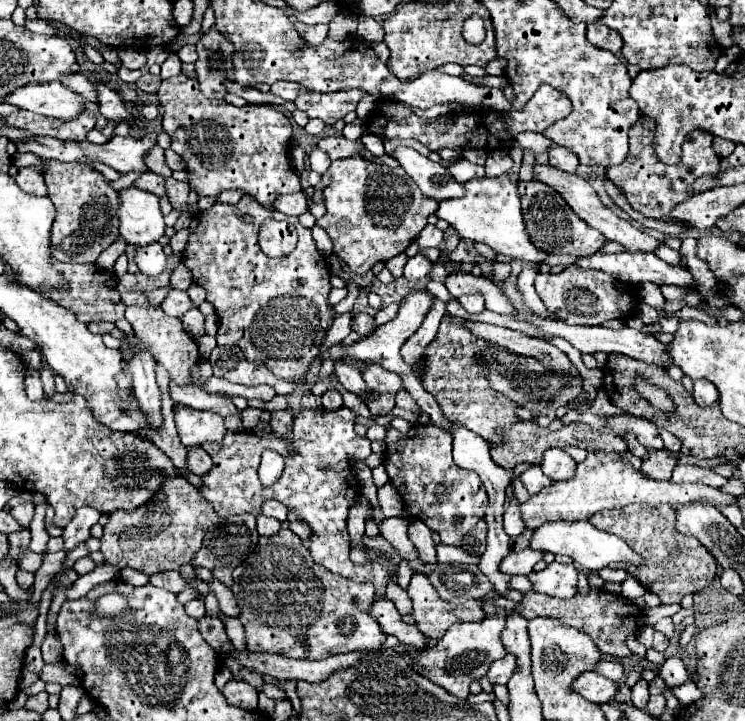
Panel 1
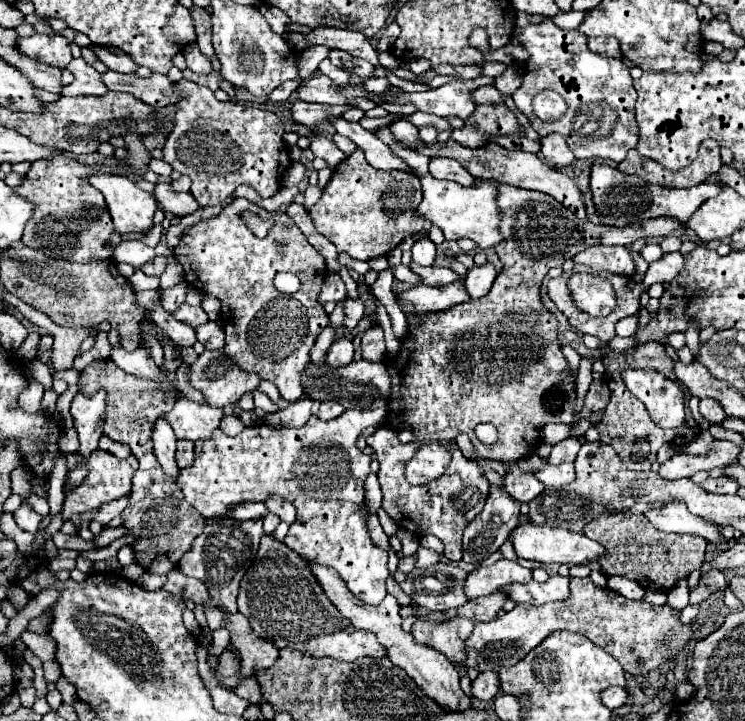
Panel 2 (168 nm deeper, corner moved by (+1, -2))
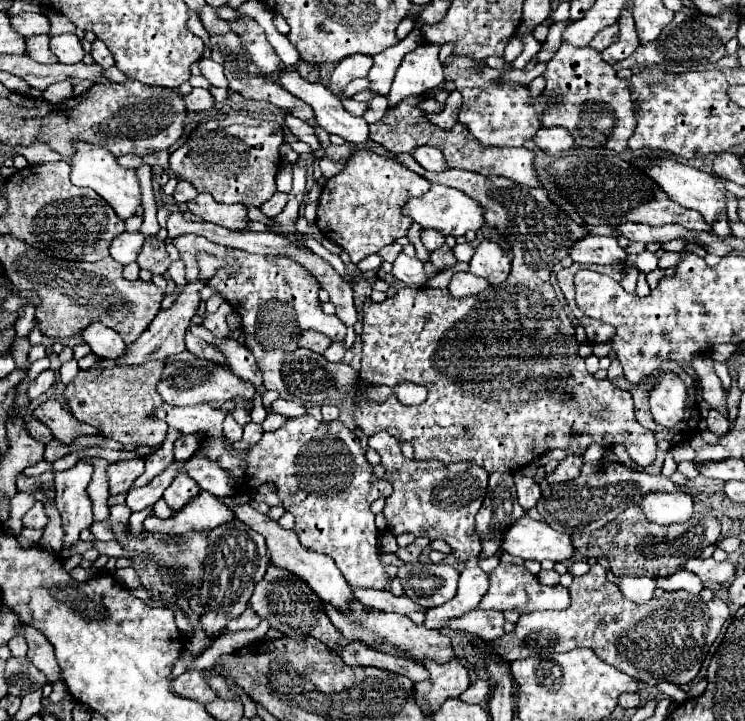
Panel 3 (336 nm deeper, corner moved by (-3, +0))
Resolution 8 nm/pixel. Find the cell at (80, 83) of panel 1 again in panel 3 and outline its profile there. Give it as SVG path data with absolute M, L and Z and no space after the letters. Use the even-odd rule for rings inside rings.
M61 81L61 83L53 83L47 91L43 91L43 99L51 101L51 103L59 103L65 101L73 95L73 85L71 81Z

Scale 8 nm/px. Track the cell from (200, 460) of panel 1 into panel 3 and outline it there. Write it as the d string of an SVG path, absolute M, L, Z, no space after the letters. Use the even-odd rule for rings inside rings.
M181 435L175 441L175 447L173 447L175 461L187 461L197 451L197 445L199 445L197 437L193 437L193 435Z

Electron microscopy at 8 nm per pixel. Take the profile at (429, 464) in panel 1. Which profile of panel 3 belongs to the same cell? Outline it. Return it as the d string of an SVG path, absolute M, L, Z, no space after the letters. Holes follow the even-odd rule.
M385 431L371 435L369 447L379 453L381 465L385 467L383 479L393 485L393 493L385 499L383 507L391 533L413 533L415 537L443 539L451 545L453 555L461 561L479 557L481 539L475 531L475 515L485 499L489 473L467 461L451 465L441 463L441 469L419 469L417 461L409 461L401 455L397 439Z

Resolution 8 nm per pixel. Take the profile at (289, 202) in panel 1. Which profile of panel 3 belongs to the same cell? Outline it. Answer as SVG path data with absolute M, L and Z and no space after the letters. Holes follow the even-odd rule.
M277 191L267 203L261 205L261 211L263 211L263 215L267 215L267 217L277 217L277 215L283 211L283 207L287 205L287 201L289 201L289 195Z

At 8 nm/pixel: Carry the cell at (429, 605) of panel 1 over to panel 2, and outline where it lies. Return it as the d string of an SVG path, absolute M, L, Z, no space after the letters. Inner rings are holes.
M417 615L411 633L417 639L417 643L441 651L455 667L461 667L461 663L465 661L463 641L469 637L473 625L475 623L465 617L453 617L449 621L431 623Z

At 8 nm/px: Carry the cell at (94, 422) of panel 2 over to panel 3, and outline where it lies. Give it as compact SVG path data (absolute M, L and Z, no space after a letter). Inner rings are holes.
M79 461L69 471L55 473L55 505L61 513L63 529L67 529L67 539L73 539L73 545L79 541L79 533L93 523L91 501L85 493L91 475L93 465L87 461Z

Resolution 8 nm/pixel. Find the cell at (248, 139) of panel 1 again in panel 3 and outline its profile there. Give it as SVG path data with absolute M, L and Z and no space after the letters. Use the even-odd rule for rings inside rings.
M231 113L231 117L221 117L195 127L189 139L185 141L185 145L181 145L177 151L171 153L171 169L177 175L181 175L185 181L193 183L193 187L199 193L207 191L221 203L243 203L247 207L249 205L259 207L265 201L269 201L269 197L273 197L273 193L277 191L275 175L281 165L281 155L279 155L281 143L283 143L283 131L277 123L253 119L243 113Z

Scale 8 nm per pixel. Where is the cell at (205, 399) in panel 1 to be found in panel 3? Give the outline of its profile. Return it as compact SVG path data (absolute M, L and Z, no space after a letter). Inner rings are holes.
M93 323L93 325L85 327L81 331L81 337L91 347L91 351L101 359L119 359L127 347L117 331L105 327L101 323Z

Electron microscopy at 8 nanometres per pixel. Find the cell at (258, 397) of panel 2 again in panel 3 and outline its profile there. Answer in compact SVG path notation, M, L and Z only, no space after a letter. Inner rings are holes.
M277 399L271 407L273 407L277 413L287 415L287 417L301 417L301 415L305 415L305 411L307 411L303 405L295 403L295 401L285 401L285 399Z

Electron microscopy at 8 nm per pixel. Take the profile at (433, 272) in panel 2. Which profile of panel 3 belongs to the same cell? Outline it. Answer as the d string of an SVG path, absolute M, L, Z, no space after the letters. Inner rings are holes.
M399 253L399 257L393 261L393 269L391 275L407 285L415 285L415 287L425 287L425 283L429 281L423 263L415 257L407 257L405 253Z

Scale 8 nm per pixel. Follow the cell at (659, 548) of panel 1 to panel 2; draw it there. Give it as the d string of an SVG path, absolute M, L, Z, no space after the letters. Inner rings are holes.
M609 513L599 515L597 519L591 519L583 533L589 539L599 541L605 545L607 553L603 559L599 559L601 569L611 575L623 575L627 579L637 581L641 587L649 591L663 591L667 593L677 585L679 579L689 577L689 573L703 567L705 561L705 547L707 541L697 535L677 535L677 533L663 533L657 531L649 519L645 519L643 513Z

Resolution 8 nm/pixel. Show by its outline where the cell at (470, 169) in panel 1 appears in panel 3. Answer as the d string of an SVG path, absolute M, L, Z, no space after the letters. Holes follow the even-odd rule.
M421 145L417 149L411 151L413 159L425 167L427 171L435 171L435 173L441 173L441 171L447 171L447 165L445 165L445 159L443 159L443 153L439 149L433 149L429 145Z

